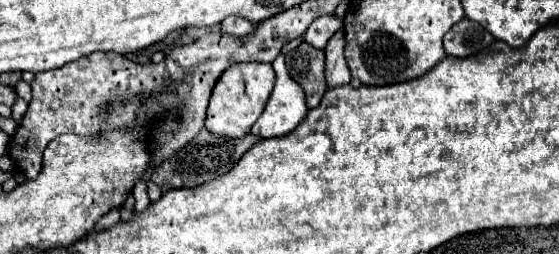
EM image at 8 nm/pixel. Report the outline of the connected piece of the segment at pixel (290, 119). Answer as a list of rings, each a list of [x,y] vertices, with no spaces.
[[[279,55],[273,61],[273,69],[277,75],[275,89],[273,89],[261,117],[257,119],[257,123],[251,129],[251,133],[261,139],[289,135],[299,125],[299,121],[305,119],[305,115],[309,111],[305,105],[305,91],[301,91],[301,85],[297,85],[297,81],[293,81],[293,77],[289,77],[283,55]]]

